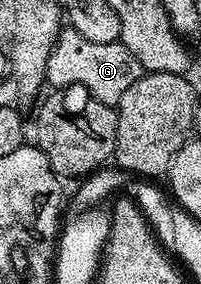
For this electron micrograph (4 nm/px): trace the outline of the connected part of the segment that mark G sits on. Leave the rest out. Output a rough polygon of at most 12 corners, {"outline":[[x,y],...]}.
{"outline":[[66,26],[46,84],[117,106],[143,72],[121,42]]}

